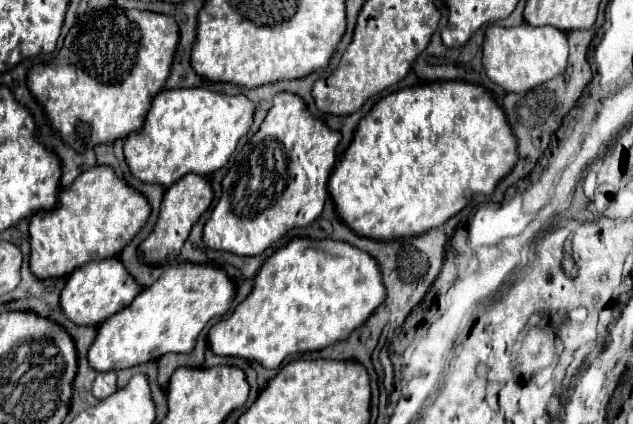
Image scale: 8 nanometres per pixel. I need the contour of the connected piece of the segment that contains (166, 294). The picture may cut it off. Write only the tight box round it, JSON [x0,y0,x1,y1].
[87,264,233,372]

